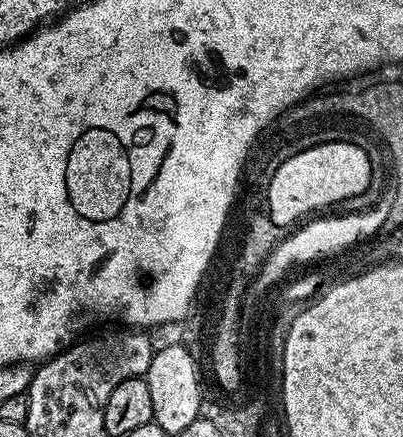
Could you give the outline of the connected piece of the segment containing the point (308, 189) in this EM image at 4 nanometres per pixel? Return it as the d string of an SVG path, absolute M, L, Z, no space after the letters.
M350 145L326 146L326 149L314 149L314 153L294 157L274 181L270 199L276 218L293 226L319 211L329 210L326 209L329 205L360 196L369 187L370 176L374 173L371 159L369 152L358 153L358 149L350 149Z

